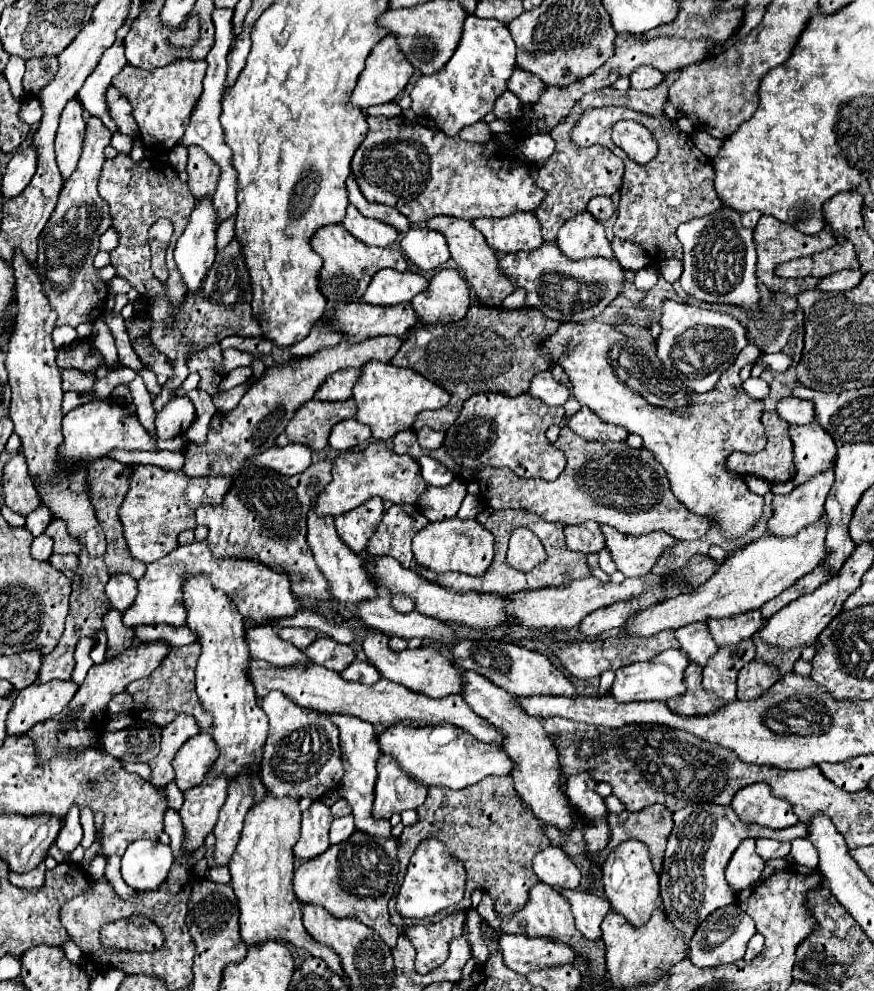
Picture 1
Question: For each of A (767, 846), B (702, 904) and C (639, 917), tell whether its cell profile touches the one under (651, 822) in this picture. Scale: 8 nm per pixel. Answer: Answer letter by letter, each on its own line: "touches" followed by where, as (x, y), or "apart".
A: apart
B: touches (666, 844)
C: touches (637, 840)

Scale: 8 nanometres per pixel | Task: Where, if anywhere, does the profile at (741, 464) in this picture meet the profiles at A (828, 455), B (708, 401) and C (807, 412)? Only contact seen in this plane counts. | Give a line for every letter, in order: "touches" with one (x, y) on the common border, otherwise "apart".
A: touches (792, 453)
B: touches (747, 453)
C: touches (782, 418)

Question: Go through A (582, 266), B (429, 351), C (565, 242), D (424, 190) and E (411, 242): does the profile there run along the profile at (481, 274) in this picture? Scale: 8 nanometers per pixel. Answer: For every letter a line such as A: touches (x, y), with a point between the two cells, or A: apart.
A: touches (503, 275)
B: touches (489, 305)
C: apart
D: touches (449, 216)
E: touches (443, 236)

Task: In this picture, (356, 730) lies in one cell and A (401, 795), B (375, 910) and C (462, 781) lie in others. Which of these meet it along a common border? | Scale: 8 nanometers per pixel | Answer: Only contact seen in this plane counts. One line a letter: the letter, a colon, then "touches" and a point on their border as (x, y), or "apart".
A: touches (373, 795)
B: touches (371, 835)
C: touches (377, 743)

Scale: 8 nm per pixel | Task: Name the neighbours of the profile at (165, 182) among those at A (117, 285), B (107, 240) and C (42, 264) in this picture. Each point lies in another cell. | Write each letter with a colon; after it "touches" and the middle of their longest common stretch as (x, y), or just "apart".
A: touches (124, 278)
B: touches (117, 236)
C: touches (101, 196)

